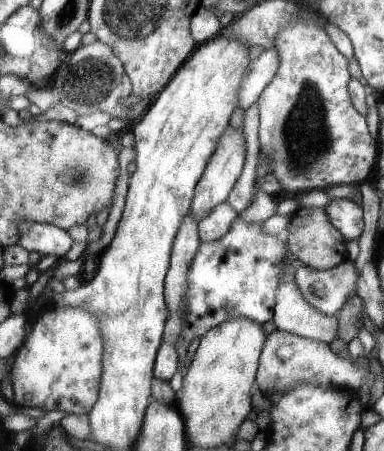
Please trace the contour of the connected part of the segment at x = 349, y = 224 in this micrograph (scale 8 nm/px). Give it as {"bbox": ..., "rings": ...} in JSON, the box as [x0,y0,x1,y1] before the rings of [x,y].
{"bbox":[324,198,364,240],"rings":[[[351,198],[331,199],[324,206],[325,212],[347,240],[357,239],[364,229],[364,210]]]}

